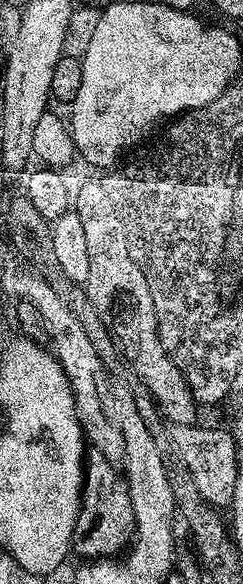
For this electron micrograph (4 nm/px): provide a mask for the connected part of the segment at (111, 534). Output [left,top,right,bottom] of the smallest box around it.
[71,449,135,559]

